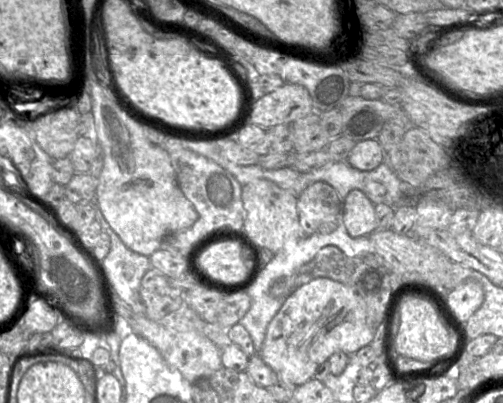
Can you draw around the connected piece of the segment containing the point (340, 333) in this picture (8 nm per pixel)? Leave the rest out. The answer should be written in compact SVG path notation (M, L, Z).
M319 277L295 288L270 321L262 348L257 354L277 374L279 380L299 386L314 377L317 368L336 352L354 355L361 348L370 345L375 331L367 324L366 303L350 286L330 278Z

